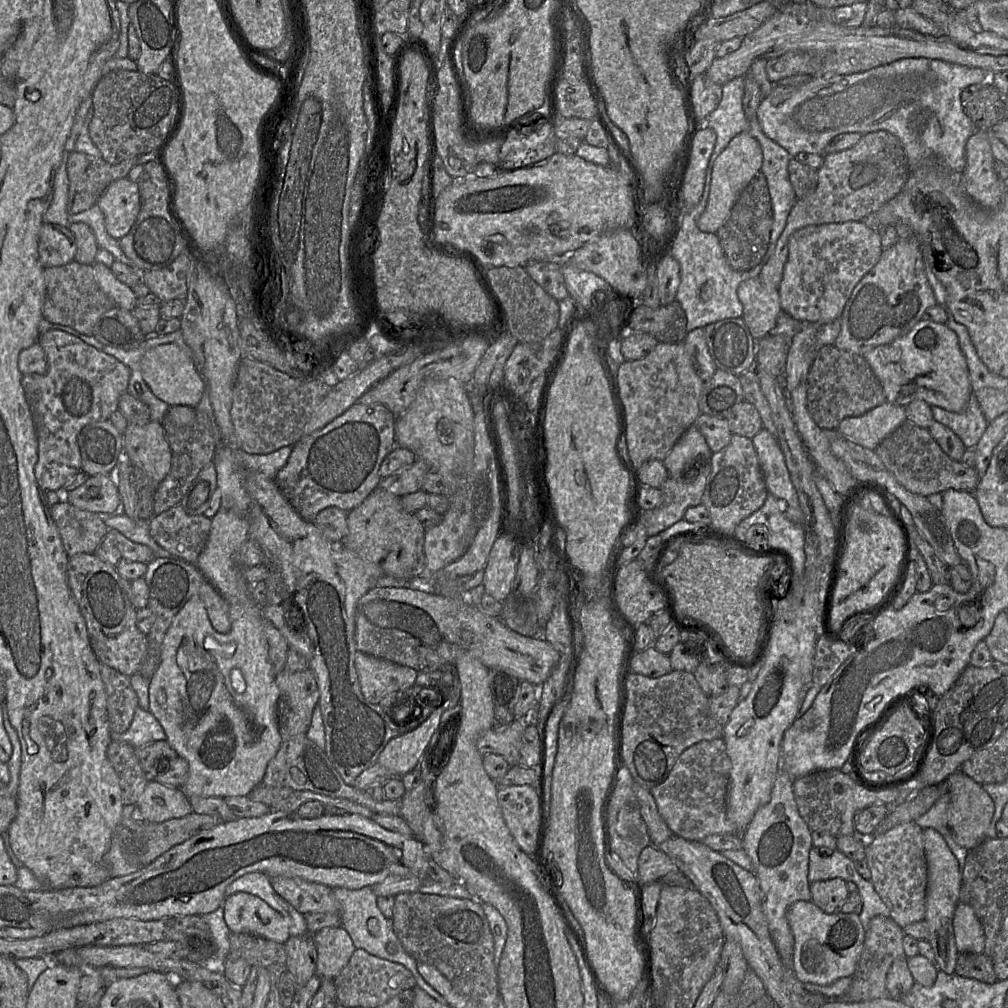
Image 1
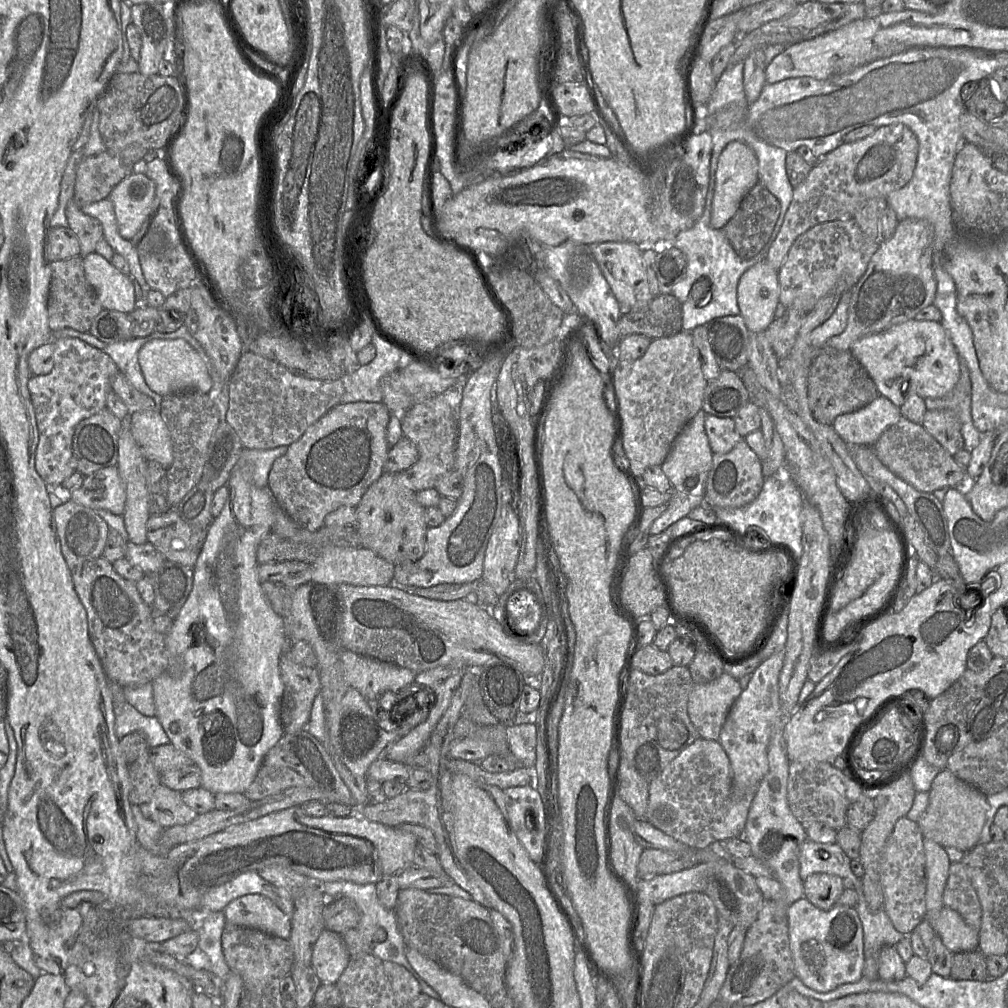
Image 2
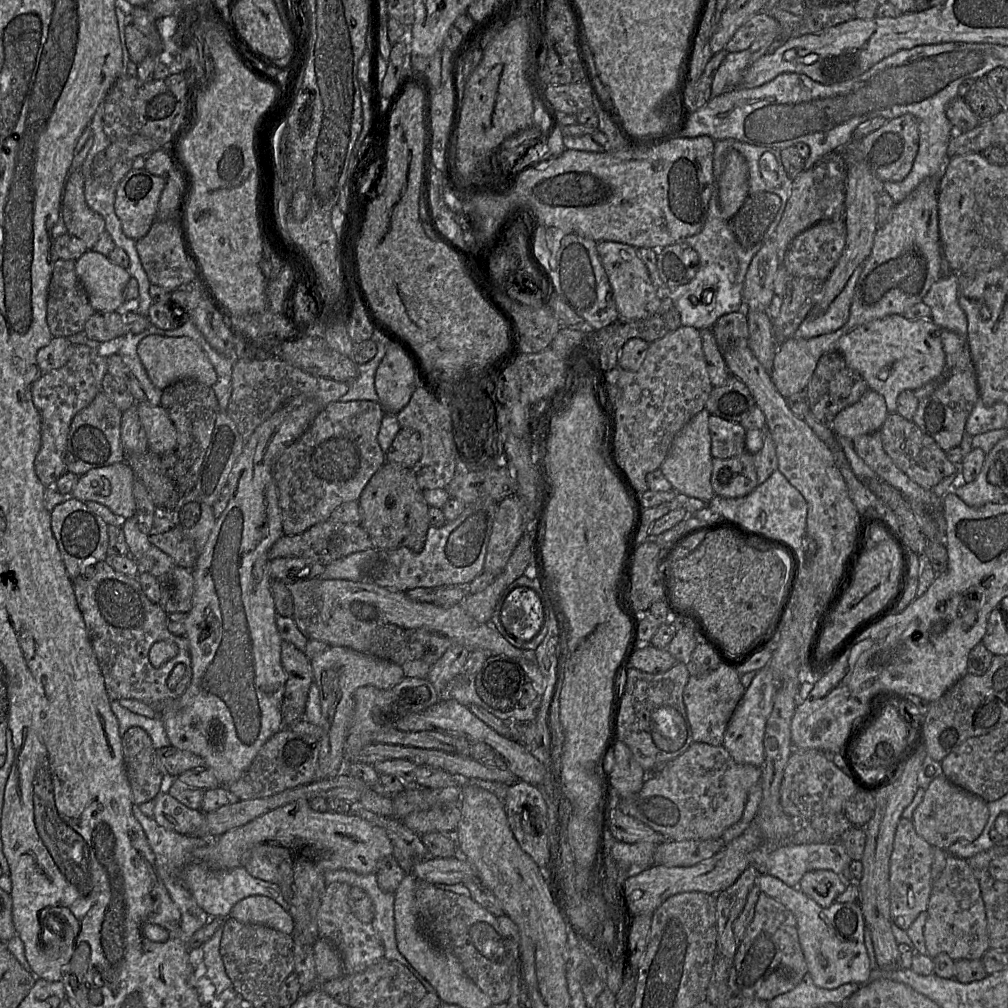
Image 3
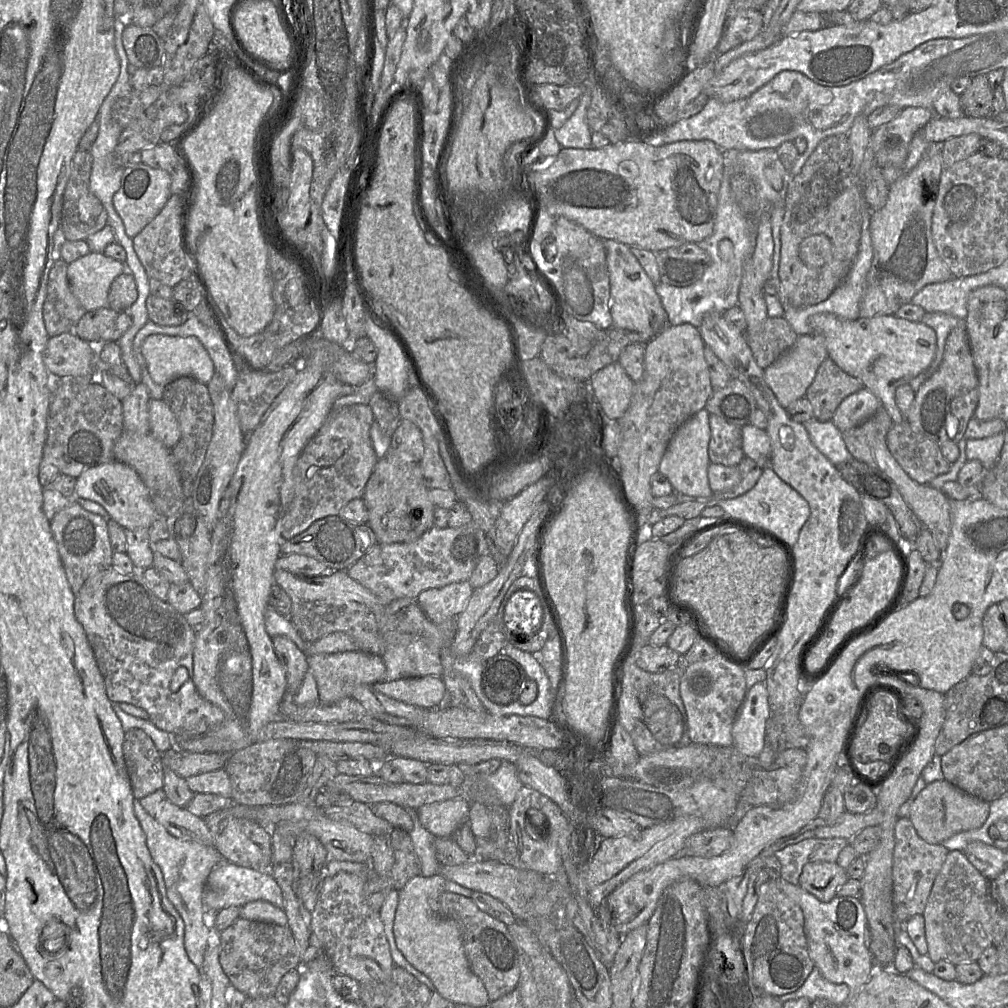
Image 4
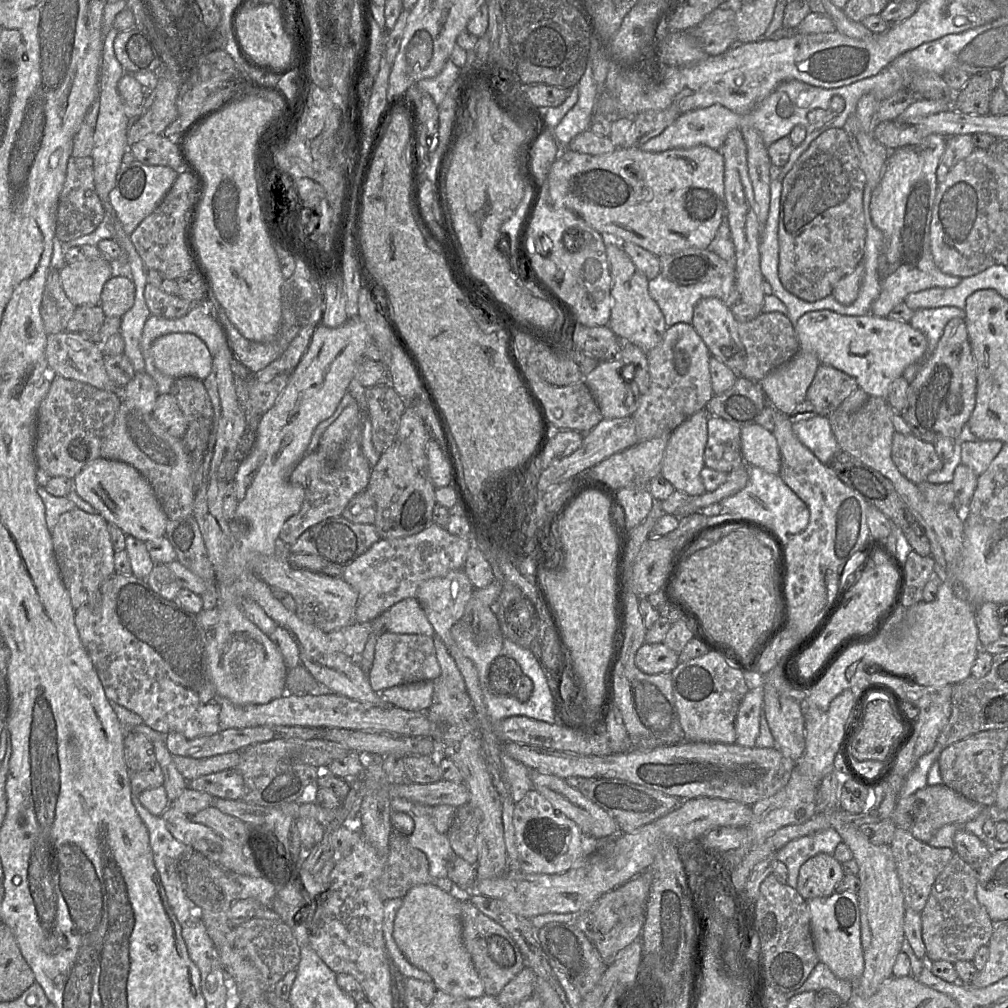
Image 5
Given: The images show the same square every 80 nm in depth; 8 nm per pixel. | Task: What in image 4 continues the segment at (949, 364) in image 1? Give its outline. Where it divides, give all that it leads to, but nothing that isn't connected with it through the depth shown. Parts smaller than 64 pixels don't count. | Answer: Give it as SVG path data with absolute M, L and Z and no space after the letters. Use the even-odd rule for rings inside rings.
M817 313L808 323L814 334L822 335L830 357L843 371L859 379L882 403L892 421L905 421L895 402L895 390L926 371L935 356L936 333L921 321L909 321L893 315L840 319L831 313Z

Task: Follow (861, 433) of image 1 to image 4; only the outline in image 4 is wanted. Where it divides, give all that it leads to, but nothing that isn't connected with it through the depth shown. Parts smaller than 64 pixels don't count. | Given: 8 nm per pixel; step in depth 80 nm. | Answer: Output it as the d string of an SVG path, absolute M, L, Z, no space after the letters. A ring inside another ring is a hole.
M862 388L840 403L832 422L843 433L872 417L881 407L881 401L870 390Z

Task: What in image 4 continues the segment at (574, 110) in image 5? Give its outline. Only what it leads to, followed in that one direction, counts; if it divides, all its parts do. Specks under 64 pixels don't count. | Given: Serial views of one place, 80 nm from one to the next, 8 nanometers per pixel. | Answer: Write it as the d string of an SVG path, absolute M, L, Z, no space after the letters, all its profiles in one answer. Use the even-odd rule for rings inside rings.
M588 88L579 98L579 104L571 117L554 131L554 135L562 149L590 149L591 129L586 122L586 113L591 105L591 95Z

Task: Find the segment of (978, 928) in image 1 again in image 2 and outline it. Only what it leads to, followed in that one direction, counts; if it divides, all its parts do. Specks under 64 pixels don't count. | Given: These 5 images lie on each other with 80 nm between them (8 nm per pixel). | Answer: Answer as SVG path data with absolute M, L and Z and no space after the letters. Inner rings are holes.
M944 907L932 927L952 953L978 950L979 931L969 926L955 910Z

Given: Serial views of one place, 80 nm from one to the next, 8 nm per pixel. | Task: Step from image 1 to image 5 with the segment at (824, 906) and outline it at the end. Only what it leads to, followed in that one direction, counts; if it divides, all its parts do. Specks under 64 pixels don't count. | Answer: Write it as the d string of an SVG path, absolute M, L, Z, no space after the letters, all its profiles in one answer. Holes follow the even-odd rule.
M819 853L801 866L797 891L806 901L815 897L828 897L835 892L844 875L842 865L834 855Z

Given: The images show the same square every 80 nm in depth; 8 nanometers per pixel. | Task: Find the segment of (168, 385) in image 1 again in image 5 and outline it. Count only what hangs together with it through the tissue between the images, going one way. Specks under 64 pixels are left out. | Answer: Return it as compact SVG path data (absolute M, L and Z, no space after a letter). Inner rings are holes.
M170 333L156 338L150 348L155 367L174 379L191 376L205 380L213 363L207 345L191 333Z

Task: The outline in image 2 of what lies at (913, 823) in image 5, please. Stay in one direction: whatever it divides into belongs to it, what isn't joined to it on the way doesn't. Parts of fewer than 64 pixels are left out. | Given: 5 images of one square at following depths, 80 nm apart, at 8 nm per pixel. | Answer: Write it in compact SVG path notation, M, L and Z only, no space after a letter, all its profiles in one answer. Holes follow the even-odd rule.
M944 769L932 782L928 806L917 824L925 838L935 841L942 847L952 847L966 852L978 844L989 809L986 795Z

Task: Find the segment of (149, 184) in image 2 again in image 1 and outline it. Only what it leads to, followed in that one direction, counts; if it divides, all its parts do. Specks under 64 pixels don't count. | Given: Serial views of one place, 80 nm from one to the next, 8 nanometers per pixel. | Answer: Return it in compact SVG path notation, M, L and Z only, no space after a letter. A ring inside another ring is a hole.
M128 177L113 181L96 204L104 214L107 233L119 240L135 223L140 211L138 183Z

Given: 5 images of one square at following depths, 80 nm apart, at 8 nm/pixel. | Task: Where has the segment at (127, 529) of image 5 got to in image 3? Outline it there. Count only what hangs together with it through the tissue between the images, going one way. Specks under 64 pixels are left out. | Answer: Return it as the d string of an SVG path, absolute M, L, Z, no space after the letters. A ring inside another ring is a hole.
M125 462L93 468L79 477L72 494L82 502L95 501L107 506L114 514L125 519L134 515L133 496L135 481L133 469Z

